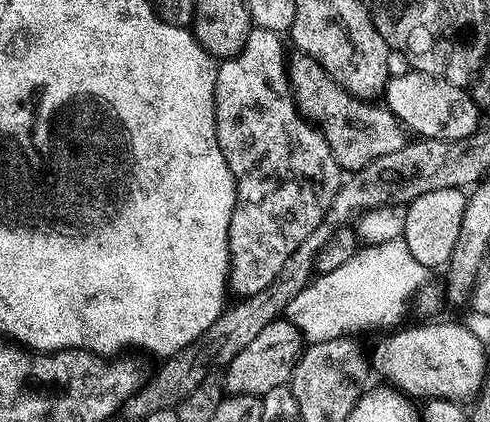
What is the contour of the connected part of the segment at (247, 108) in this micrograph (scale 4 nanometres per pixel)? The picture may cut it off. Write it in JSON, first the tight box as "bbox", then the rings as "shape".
{"bbox":[216,27,342,299],"shape":[[[253,27],[248,32],[248,38],[240,54],[237,57],[221,60],[216,71],[216,138],[218,147],[222,147],[222,155],[236,180],[236,206],[228,228],[228,289],[236,292],[236,297],[240,299],[257,295],[264,287],[274,283],[276,276],[285,265],[286,259],[293,254],[298,243],[302,243],[302,239],[306,239],[306,235],[310,235],[310,231],[314,231],[314,227],[318,227],[318,223],[322,223],[325,213],[334,203],[334,195],[338,195],[342,184],[342,170],[334,159],[326,139],[315,125],[301,117],[296,109],[295,101],[292,100],[292,89],[288,86],[286,52],[284,53],[284,45],[280,41],[283,41],[281,34],[269,29]]]}

